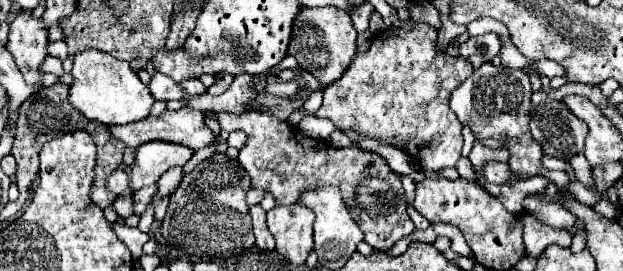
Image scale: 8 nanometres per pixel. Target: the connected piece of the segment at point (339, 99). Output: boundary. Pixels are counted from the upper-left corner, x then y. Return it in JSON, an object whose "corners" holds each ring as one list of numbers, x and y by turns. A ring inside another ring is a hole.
{"corners":[[415,23,413,29,389,27,379,31,369,51,357,53,347,71,327,85,323,105,315,117,327,117,337,129,351,129,407,153,423,171,455,167,461,157,463,135,459,119,451,113,451,93,473,73,463,57,451,57,437,49,437,31],[412,141,427,141,416,146]]}

